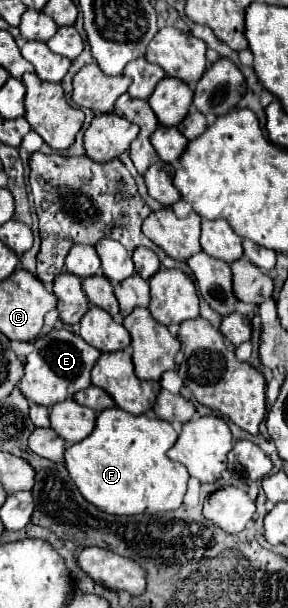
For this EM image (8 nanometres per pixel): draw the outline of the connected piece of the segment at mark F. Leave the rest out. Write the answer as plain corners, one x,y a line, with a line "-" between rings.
109,408
97,416
95,430
85,440
67,446
65,466
71,480
77,484
79,492
83,494
83,498
93,506
97,506
101,512
117,514
117,516
169,512
181,506
189,480
187,468
167,458
167,450
175,444
175,440
177,440
177,432
165,420
149,418
145,414
133,416
129,412
123,412
121,408

